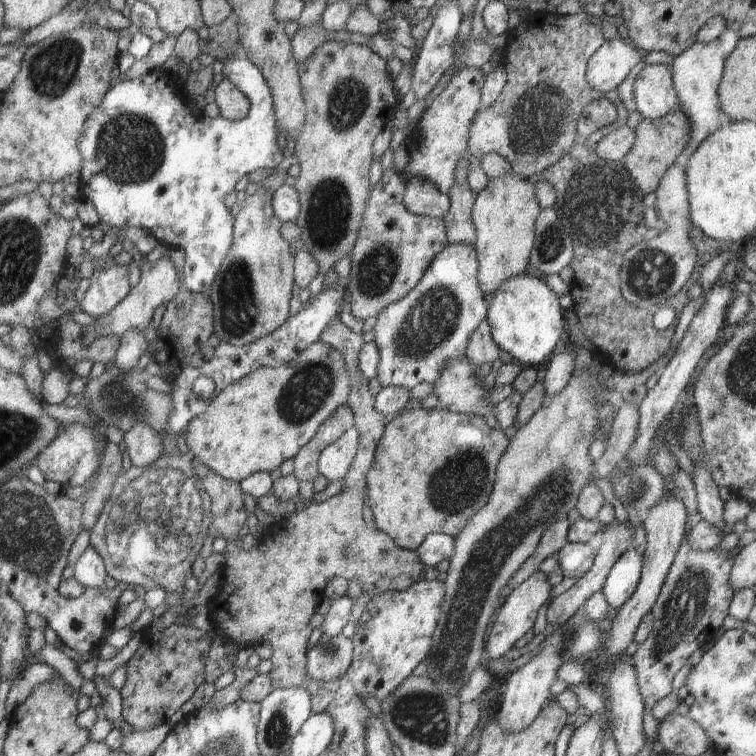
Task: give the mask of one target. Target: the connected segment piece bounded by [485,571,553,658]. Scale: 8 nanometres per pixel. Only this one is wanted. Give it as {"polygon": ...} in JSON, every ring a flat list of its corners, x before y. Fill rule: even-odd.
{"polygon":[[537,571,512,590,506,601,498,608,498,615,493,619,495,626,492,634,488,639,486,638,486,653,491,658,497,658,509,652,516,642,534,627,538,611,548,602,552,589,546,576,541,571]]}

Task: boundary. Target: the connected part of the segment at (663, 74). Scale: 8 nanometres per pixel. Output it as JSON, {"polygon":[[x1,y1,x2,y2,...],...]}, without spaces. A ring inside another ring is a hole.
{"polygon":[[656,64,645,66,633,81,633,100,643,119,654,121,679,108,671,80,671,68]]}

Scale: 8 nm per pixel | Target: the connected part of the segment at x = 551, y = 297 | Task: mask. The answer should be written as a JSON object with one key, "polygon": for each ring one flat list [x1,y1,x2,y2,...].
{"polygon":[[524,275,504,282,490,302,487,322,494,343,508,352,521,368,543,368,561,340,566,315,559,298,538,278]]}

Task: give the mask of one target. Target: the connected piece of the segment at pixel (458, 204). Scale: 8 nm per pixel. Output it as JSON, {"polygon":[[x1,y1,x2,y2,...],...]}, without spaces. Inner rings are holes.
{"polygon":[[456,184,448,194,448,198,451,206,443,219,447,231,447,242,475,245,477,235,471,213,477,194,468,184]]}

